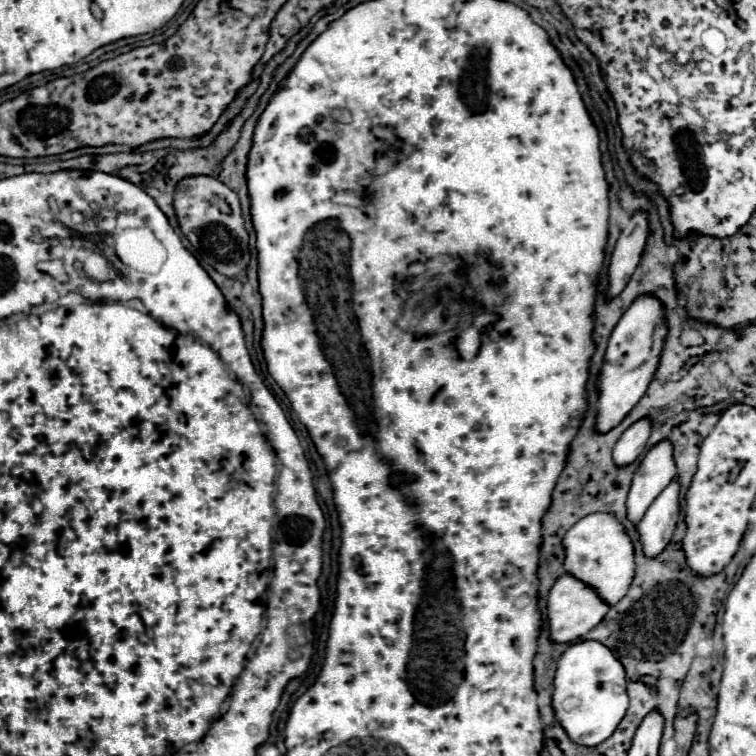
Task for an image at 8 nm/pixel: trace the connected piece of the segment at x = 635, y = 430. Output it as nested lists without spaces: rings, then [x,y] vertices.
[[[648,417],[630,425],[622,433],[622,437],[618,439],[618,443],[612,451],[614,461],[618,461],[618,465],[628,465],[628,463],[636,461],[642,455],[642,451],[646,449],[646,441],[650,437],[650,431],[652,431],[652,421]]]

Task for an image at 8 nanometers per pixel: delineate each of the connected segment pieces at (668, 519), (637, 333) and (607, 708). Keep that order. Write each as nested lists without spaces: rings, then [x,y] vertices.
[[[674,479],[648,507],[646,515],[638,523],[640,541],[648,557],[658,555],[672,539],[676,523],[680,519],[680,481]]]
[[[652,293],[640,295],[622,315],[608,341],[604,365],[598,379],[598,391],[600,391],[598,431],[600,433],[606,433],[612,427],[616,427],[632,411],[632,407],[644,397],[660,365],[660,355],[666,337],[668,337],[668,321],[666,321],[664,303]]]
[[[580,641],[562,653],[554,677],[552,705],[560,725],[574,743],[594,747],[606,741],[624,719],[628,703],[626,671],[606,645],[600,641]]]

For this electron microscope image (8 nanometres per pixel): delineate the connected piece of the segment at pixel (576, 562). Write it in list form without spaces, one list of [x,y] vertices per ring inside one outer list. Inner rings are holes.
[[[590,513],[580,519],[564,537],[566,547],[566,571],[598,591],[608,603],[618,603],[630,589],[634,579],[634,543],[626,533],[626,527],[612,513]]]

